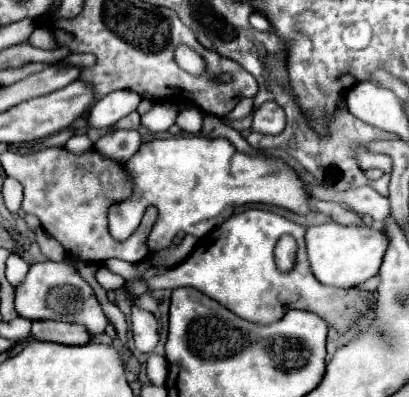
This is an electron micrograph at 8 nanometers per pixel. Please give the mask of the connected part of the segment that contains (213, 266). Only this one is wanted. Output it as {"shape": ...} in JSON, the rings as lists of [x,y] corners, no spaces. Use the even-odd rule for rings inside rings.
{"shape":[[[248,208],[244,212],[236,212],[232,214],[222,226],[218,226],[216,230],[212,230],[206,238],[204,244],[198,242],[198,246],[194,248],[194,252],[178,266],[166,270],[160,276],[154,276],[150,280],[146,280],[146,284],[154,290],[154,288],[178,288],[178,286],[190,286],[196,288],[204,294],[208,294],[212,300],[220,302],[224,308],[232,310],[236,316],[244,318],[244,320],[252,320],[254,324],[268,325],[276,320],[280,320],[290,309],[308,310],[308,312],[316,312],[320,318],[324,318],[338,334],[348,332],[356,322],[360,322],[360,318],[364,314],[368,314],[374,306],[376,306],[376,294],[364,288],[350,288],[350,290],[340,290],[340,288],[332,288],[332,286],[324,286],[320,284],[310,270],[308,264],[308,254],[304,248],[304,232],[306,228],[276,214],[270,210],[260,210],[260,208]],[[290,234],[294,236],[296,244],[298,244],[298,256],[296,256],[296,264],[290,272],[282,274],[276,266],[274,266],[274,246],[278,242],[280,236]]]}

